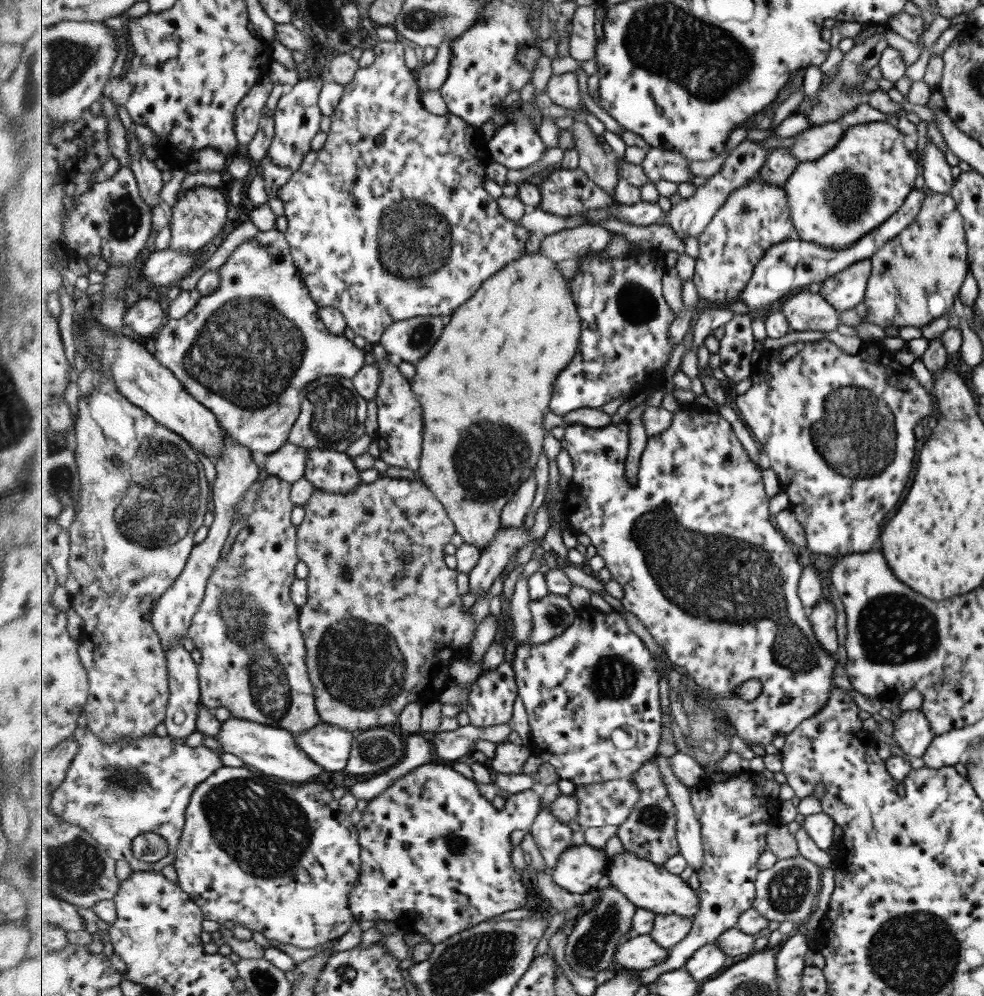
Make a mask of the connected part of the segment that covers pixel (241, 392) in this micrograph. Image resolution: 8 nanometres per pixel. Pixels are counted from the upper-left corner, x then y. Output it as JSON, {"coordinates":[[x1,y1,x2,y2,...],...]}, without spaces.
{"coordinates":[[273,229,270,231,258,231,256,235,242,242,232,255,219,268,220,285,214,293,202,296,195,305,195,308,180,320,170,319,162,328,155,342,154,355,170,368,186,385,186,389,199,401,202,401,207,408,210,408,218,417,219,424,226,429,237,442,250,448,253,452,262,452,265,456,273,454,285,447,290,440,290,434,294,424,299,418,301,412,301,402,304,397,303,389,309,382,317,380,319,376,342,376,355,378,370,361,368,349,359,348,354,341,347,339,342,334,333,333,330,328,322,321,319,315,320,306,313,296,310,295,310,289,302,279,302,273,299,272,298,265,295,263,293,252,291,252,290,243,287,240,286,233,281,230]]}

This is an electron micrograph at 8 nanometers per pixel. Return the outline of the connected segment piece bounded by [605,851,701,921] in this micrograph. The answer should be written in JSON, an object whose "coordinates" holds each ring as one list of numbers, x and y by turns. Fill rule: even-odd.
{"coordinates":[[622,852,609,857,608,876,605,883,613,885,627,895,638,908,647,908,657,914,678,914,694,921,700,913,700,894,695,892,686,880,672,873,664,865,657,865,650,860,643,860,634,852]]}

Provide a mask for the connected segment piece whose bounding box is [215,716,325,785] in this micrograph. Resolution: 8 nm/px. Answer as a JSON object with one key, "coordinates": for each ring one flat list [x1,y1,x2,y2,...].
{"coordinates":[[229,716,222,722,222,727,215,737,222,744,225,753,235,754,242,758,248,767,286,783,298,785,317,782,317,776,321,776,325,770,306,754,305,749,297,743,293,732,285,728,273,728,266,724]]}

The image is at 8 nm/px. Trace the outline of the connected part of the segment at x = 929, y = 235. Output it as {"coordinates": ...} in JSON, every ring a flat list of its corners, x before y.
{"coordinates":[[925,185,920,209,915,218,906,224,896,235,887,240,885,244,877,247,870,254,870,273,864,288,863,304,866,308,867,323,876,324,880,329,887,326,913,326,920,329,934,318,946,313,949,307,955,306,953,300,958,293,964,276,968,273,966,263,966,240,962,227,962,218,957,212,955,201,948,193,933,192]]}

